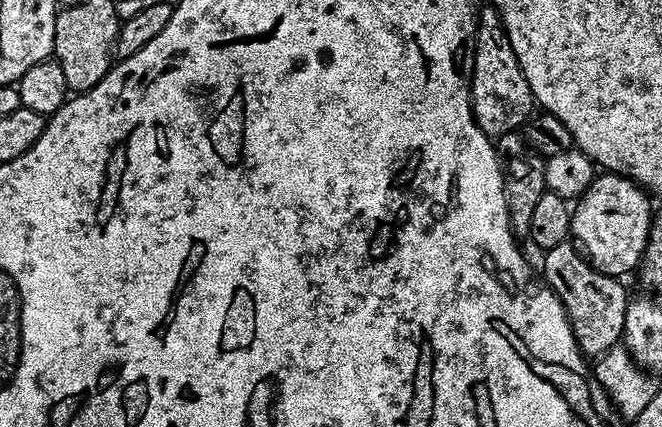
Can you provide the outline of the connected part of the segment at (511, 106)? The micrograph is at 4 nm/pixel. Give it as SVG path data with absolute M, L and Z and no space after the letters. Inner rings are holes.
M491 6L478 12L476 46L472 57L472 113L476 125L490 137L499 138L507 132L517 131L520 123L533 115L532 91L518 66L518 58L510 46L510 38L500 16Z

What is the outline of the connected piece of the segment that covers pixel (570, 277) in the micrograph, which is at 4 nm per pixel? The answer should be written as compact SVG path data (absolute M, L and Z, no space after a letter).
M572 242L549 248L543 256L542 279L562 302L570 326L574 330L574 338L585 357L598 358L606 350L617 347L624 334L630 299L630 293L620 285L621 281L617 277L600 273Z

